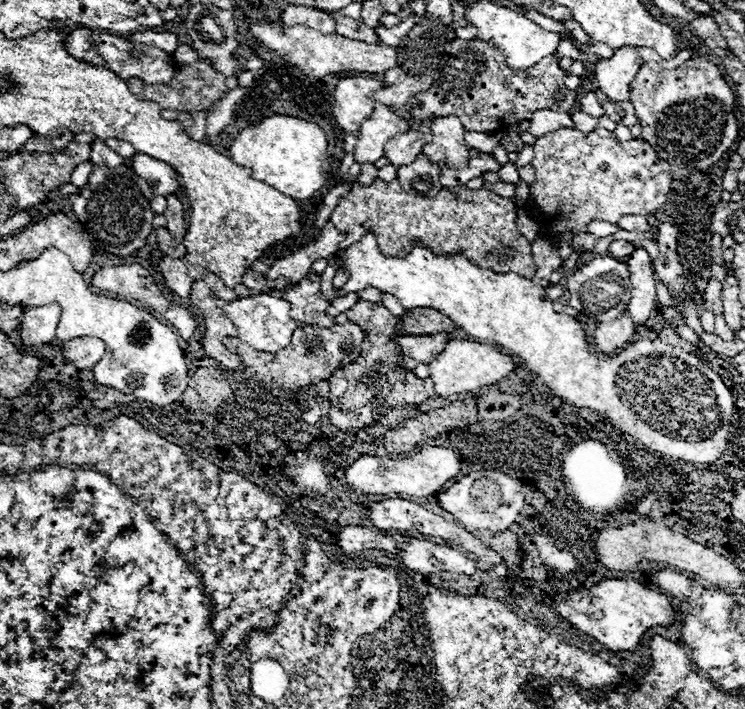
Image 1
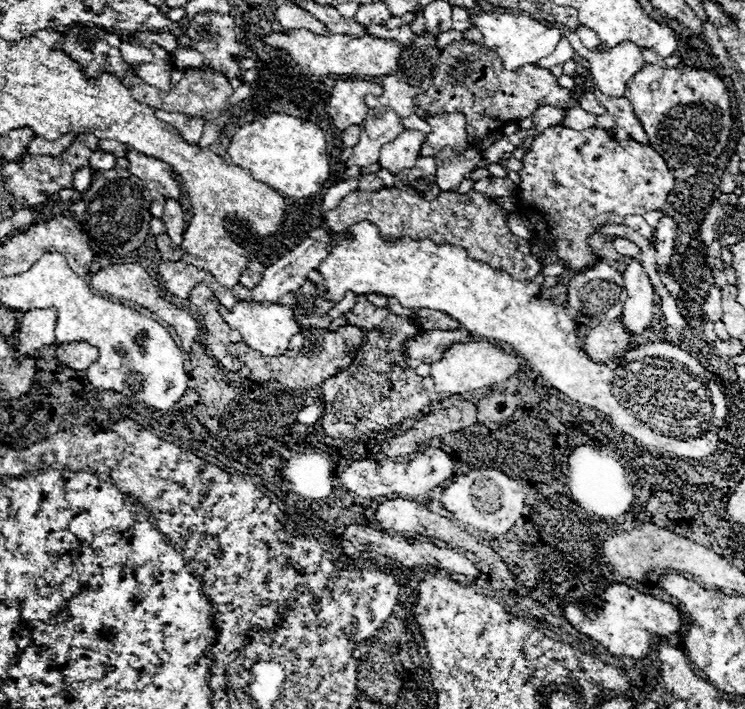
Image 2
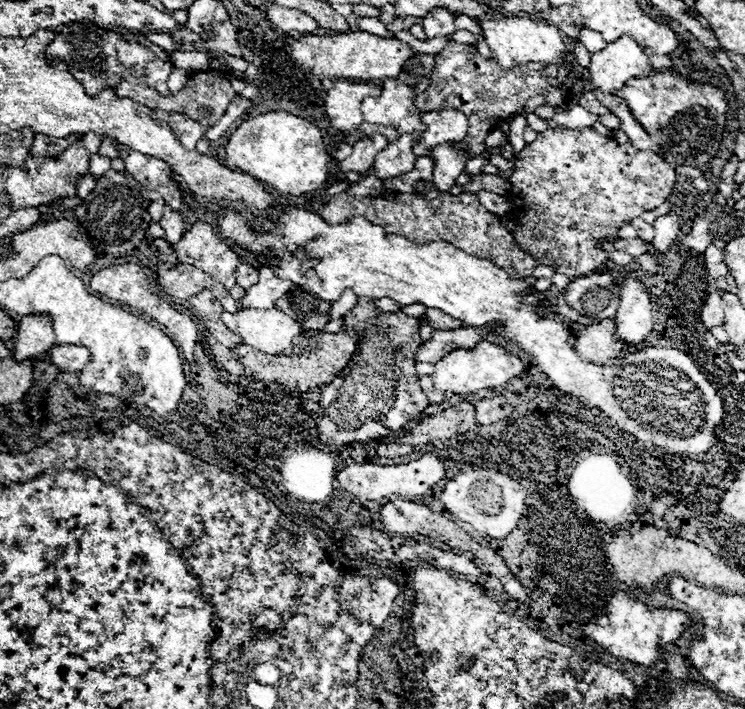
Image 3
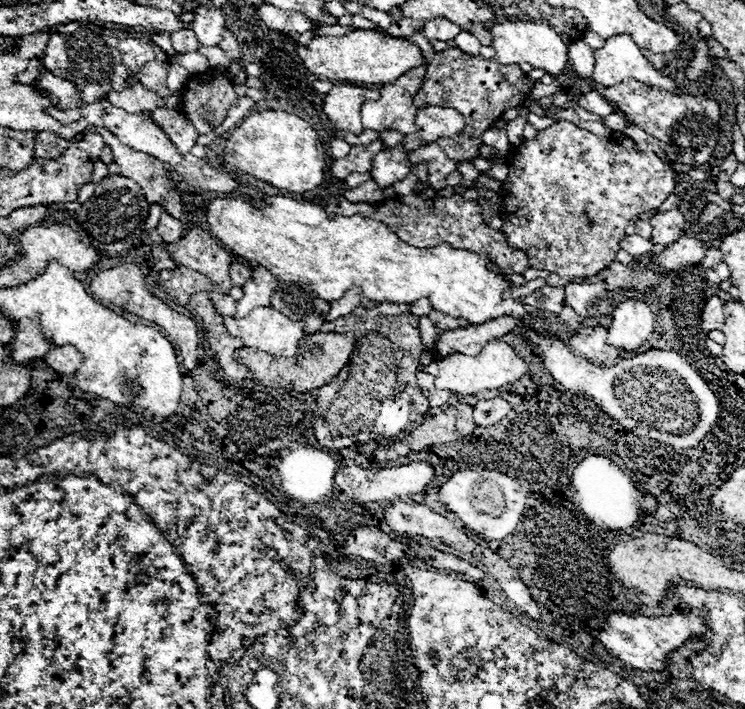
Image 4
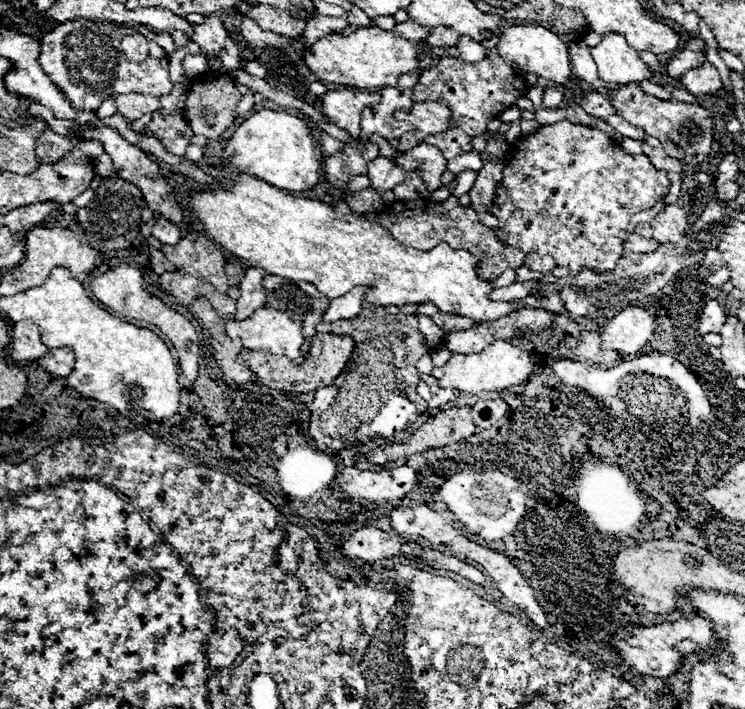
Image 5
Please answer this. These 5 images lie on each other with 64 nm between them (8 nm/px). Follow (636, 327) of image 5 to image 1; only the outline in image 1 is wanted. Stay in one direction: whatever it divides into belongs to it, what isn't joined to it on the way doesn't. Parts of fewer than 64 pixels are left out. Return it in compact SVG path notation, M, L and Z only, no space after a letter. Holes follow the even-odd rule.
M636 248L630 254L630 282L632 282L632 298L628 302L628 314L632 320L642 326L650 320L656 304L656 280L654 280L654 262L646 248Z

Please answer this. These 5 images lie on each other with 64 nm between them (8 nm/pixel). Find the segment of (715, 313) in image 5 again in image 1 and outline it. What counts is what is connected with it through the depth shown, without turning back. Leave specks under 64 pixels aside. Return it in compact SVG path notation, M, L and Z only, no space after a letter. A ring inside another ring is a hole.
M714 276L706 284L704 308L710 310L710 312L714 312L714 314L722 314L722 282L716 280Z

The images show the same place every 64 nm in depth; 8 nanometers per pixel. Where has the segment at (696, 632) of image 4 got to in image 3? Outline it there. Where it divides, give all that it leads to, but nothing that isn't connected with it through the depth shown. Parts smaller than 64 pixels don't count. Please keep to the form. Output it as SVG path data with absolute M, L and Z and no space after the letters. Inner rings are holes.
M618 590L608 598L606 614L602 618L584 622L582 632L588 638L596 640L600 646L604 646L616 658L626 658L634 664L652 666L660 658L660 648L678 640L680 634L690 628L690 624L692 624L692 620L688 618L688 614L684 614L680 610L654 608L646 602L640 602L638 598L632 598L630 592Z

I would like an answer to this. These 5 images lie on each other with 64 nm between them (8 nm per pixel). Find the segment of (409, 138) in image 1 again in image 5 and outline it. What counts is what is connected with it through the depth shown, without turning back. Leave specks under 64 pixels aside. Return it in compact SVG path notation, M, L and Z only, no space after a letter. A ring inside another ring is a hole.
M378 156L376 160L372 160L368 164L368 176L370 176L370 184L374 190L378 190L378 194L384 194L386 190L392 190L396 184L400 184L406 176L406 172L396 166L394 156Z

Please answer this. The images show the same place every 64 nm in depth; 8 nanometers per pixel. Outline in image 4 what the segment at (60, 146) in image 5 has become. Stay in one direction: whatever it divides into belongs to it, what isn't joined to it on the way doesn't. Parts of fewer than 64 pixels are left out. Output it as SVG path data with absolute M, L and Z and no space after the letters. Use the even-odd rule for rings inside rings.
M48 132L36 134L36 142L34 142L34 156L36 158L56 160L58 156L62 156L62 152L66 148L68 148L68 140L62 140L60 138L60 146L54 148L54 134L48 134Z

